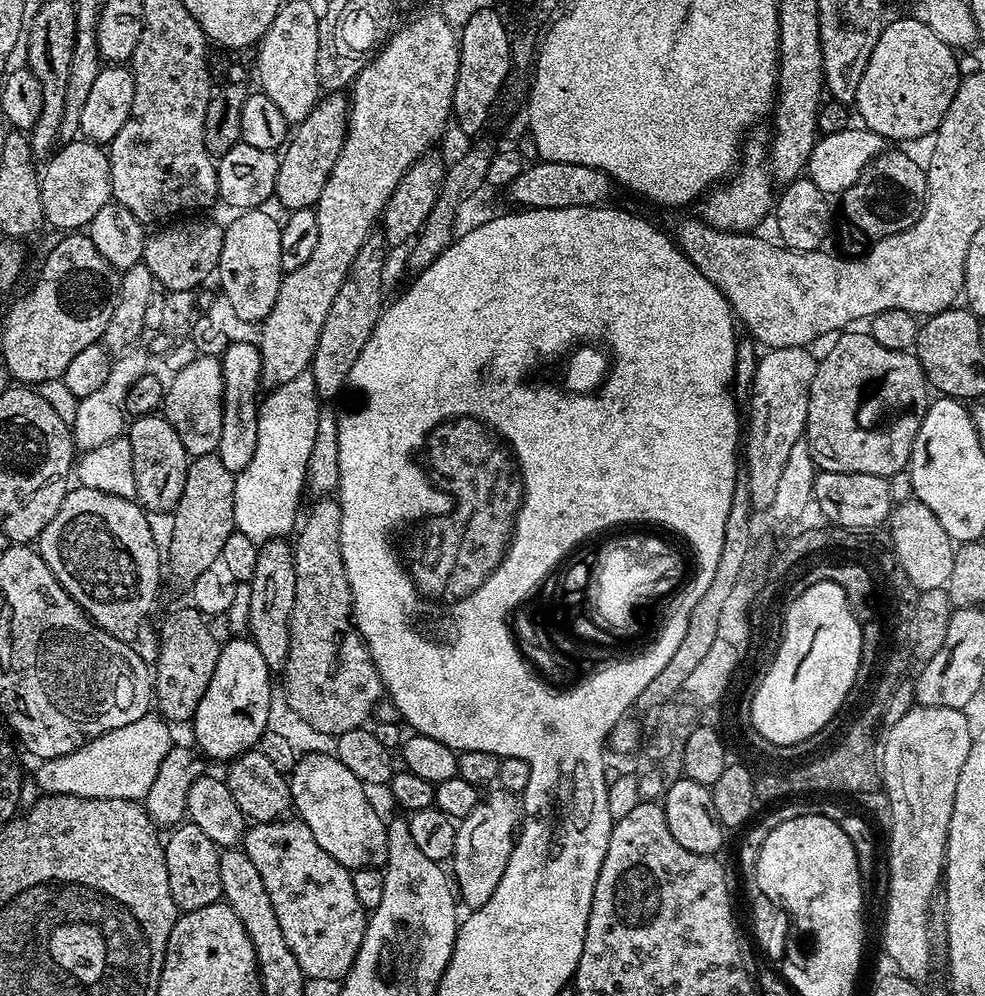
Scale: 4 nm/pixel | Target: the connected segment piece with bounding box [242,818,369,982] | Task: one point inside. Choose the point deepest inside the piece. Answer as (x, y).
(323, 923)

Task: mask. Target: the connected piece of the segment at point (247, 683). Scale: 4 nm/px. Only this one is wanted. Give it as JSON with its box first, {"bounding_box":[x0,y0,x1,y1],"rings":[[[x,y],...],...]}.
{"bounding_box":[190,638,273,761],"rings":[[[251,638],[228,639],[232,640],[223,641],[218,666],[214,666],[214,678],[210,678],[210,686],[206,686],[206,694],[202,694],[202,702],[198,702],[198,710],[190,721],[196,735],[195,747],[209,761],[235,760],[242,753],[255,749],[260,735],[270,728],[268,707],[272,704],[273,677],[266,666],[266,658],[262,658]]]}

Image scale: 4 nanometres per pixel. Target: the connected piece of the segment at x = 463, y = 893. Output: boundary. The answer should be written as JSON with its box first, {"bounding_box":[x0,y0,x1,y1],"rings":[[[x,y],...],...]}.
{"bounding_box":[450,791,522,910],"rings":[[[492,791],[496,792],[489,796],[487,793],[479,800],[474,810],[470,810],[470,814],[459,821],[456,830],[450,876],[463,907],[465,904],[465,909],[468,910],[481,908],[486,902],[490,902],[490,894],[494,894],[498,882],[502,882],[502,874],[510,862],[514,837],[522,820],[522,804],[517,793]]]}

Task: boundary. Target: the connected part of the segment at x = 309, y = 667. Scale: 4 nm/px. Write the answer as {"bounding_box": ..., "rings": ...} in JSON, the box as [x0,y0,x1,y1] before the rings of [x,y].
{"bounding_box":[284,499,385,738],"rings":[[[335,499],[315,501],[312,513],[303,517],[300,537],[294,540],[294,614],[290,618],[290,654],[284,663],[284,696],[288,704],[313,728],[324,736],[335,738],[346,730],[367,725],[376,711],[376,703],[385,695],[384,683],[372,661],[364,639],[356,629],[352,614],[352,591],[346,578],[346,566],[340,549],[340,506]]]}

